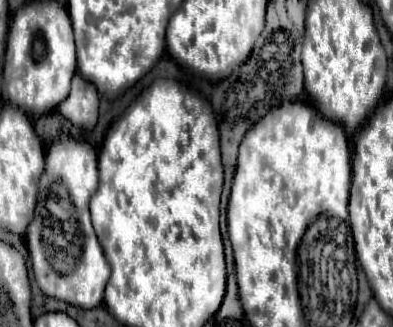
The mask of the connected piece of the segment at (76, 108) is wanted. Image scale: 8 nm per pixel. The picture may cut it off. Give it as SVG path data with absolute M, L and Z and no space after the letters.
M78 72L72 78L72 88L68 98L58 106L60 114L66 116L74 126L94 128L98 120L98 92L86 82Z

